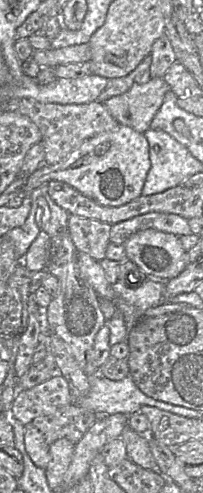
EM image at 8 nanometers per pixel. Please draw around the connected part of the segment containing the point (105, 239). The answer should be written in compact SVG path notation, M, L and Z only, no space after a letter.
M69 214L67 231L76 249L97 261L106 258L111 230L109 223Z

